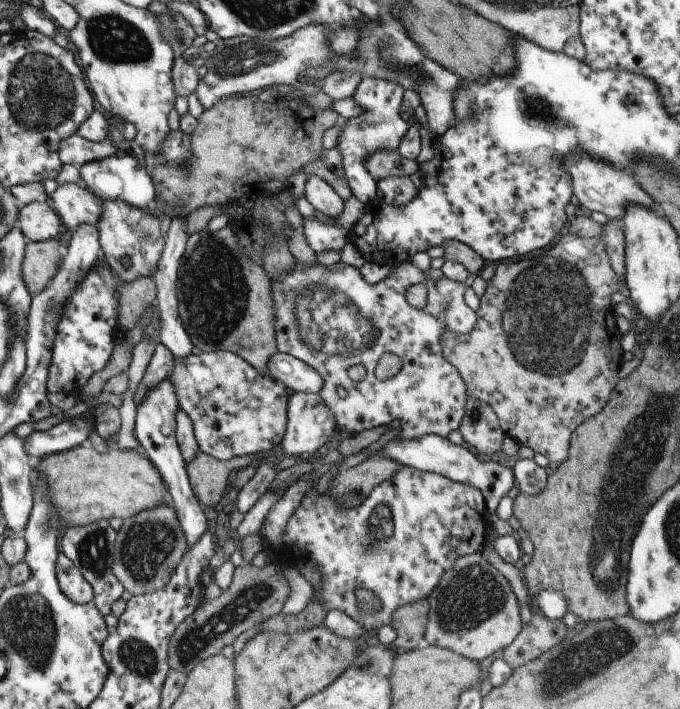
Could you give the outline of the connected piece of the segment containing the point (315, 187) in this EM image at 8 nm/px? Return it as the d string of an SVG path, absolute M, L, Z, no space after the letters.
M310 175L306 177L304 194L308 202L326 216L334 218L341 215L345 200L340 198L336 191L320 176Z

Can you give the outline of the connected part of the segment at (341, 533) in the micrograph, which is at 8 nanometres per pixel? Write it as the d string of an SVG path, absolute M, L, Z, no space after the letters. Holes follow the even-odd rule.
M403 466L403 468L394 475L392 479L381 482L378 486L375 486L372 489L372 492L368 495L368 498L357 507L336 507L334 504L330 504L332 500L329 498L329 490L330 486L332 486L332 482L334 482L334 478L330 481L329 486L326 488L326 492L320 492L320 490L317 489L317 486L314 486L305 492L304 498L300 501L299 507L296 507L292 516L288 519L287 527L283 534L283 541L281 542L282 550L280 550L280 552L282 552L282 558L280 558L280 564L287 568L291 565L295 565L298 561L310 561L313 563L313 566L318 569L321 576L319 588L314 587L313 591L317 593L323 608L326 610L326 614L329 610L342 610L344 614L348 614L350 618L353 618L358 622L358 624L362 624L362 626L366 628L366 633L362 635L362 638L365 638L367 642L376 640L377 631L380 627L386 624L391 624L394 611L397 608L404 605L413 605L425 597L427 598L432 592L432 589L438 584L441 576L451 568L457 558L466 556L467 554L483 552L484 544L487 542L490 512L487 509L482 493L470 485L451 481L450 479L436 473L420 471L419 469ZM357 588L366 588L368 591L372 590L374 594L379 596L380 600L382 600L382 609L378 614L375 616L369 616L358 610L358 606L356 606Z

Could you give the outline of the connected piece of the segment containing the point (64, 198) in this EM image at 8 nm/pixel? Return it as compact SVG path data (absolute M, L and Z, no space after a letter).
M62 183L58 185L52 194L50 204L54 207L57 215L68 230L75 231L80 225L92 225L98 230L97 224L103 213L103 199L96 193L93 193L87 187L76 183Z

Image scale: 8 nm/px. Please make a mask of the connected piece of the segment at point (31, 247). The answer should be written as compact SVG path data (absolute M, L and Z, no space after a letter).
M58 237L44 242L28 242L23 256L23 279L31 295L42 292L55 277L64 250Z

